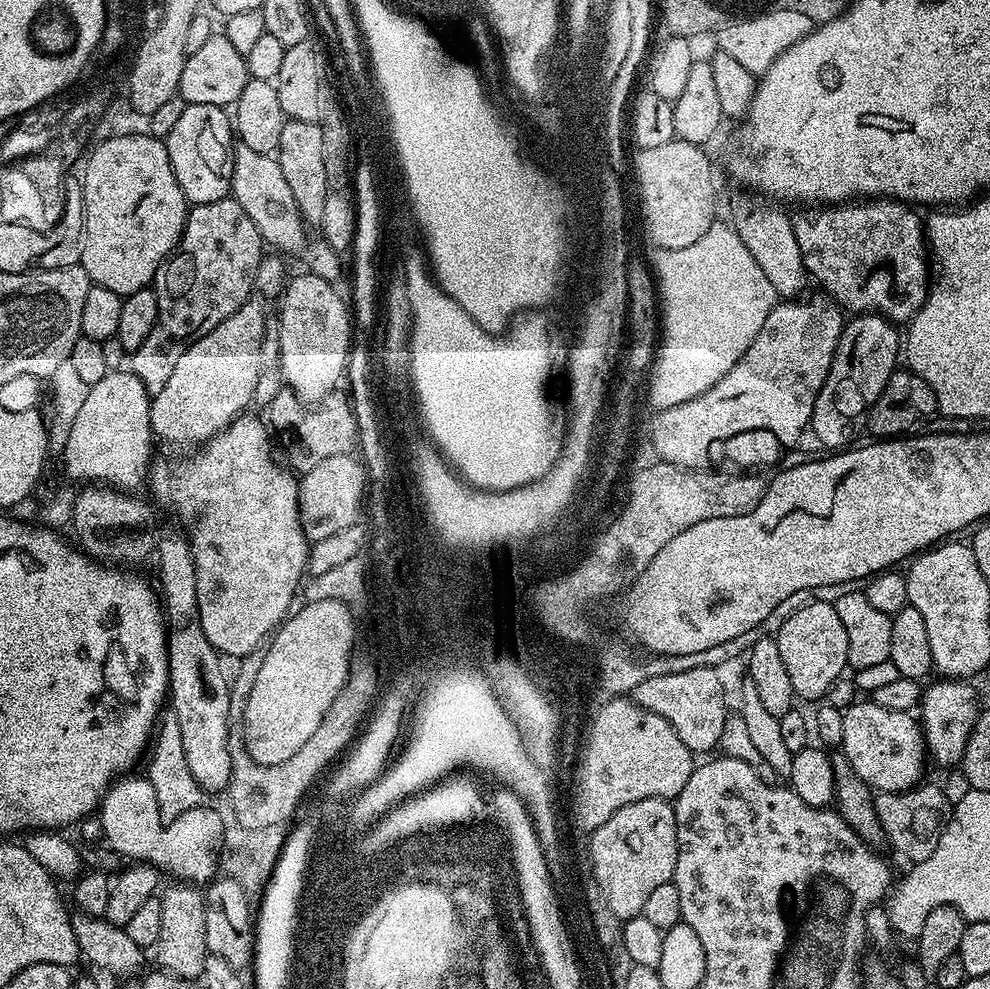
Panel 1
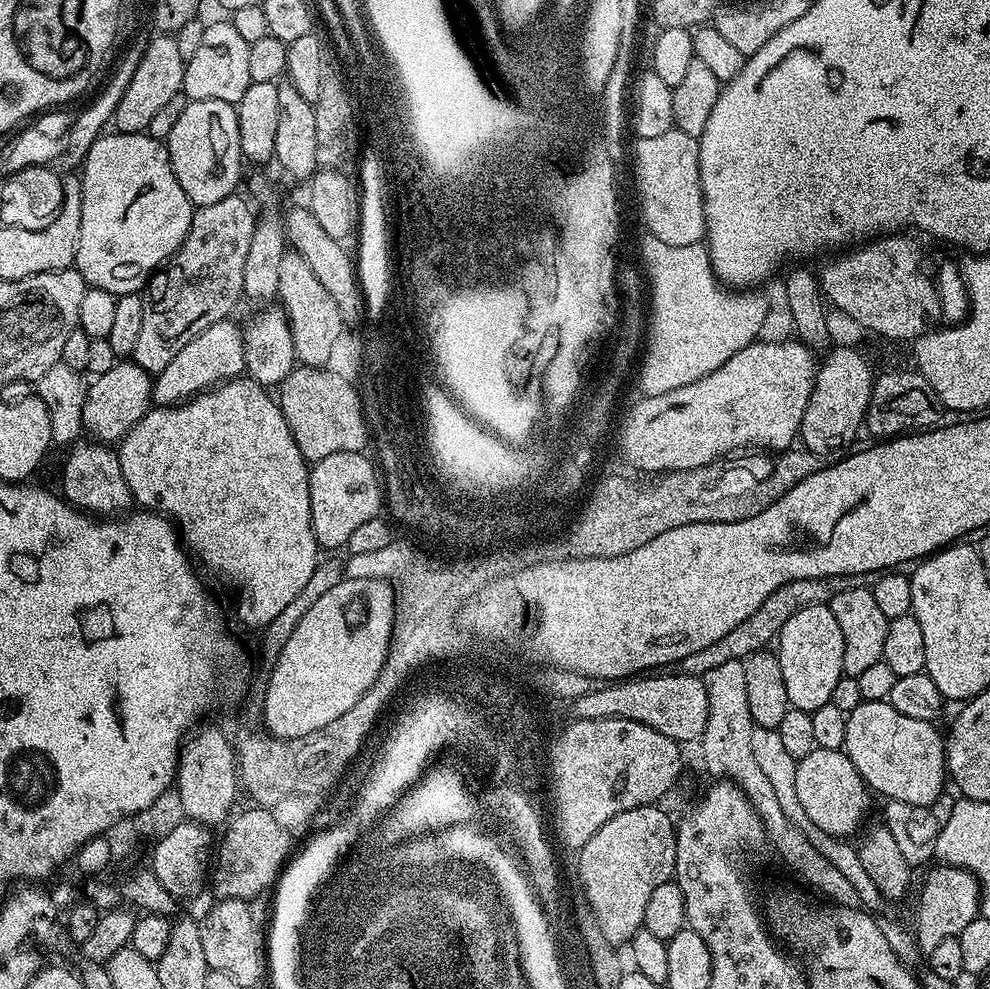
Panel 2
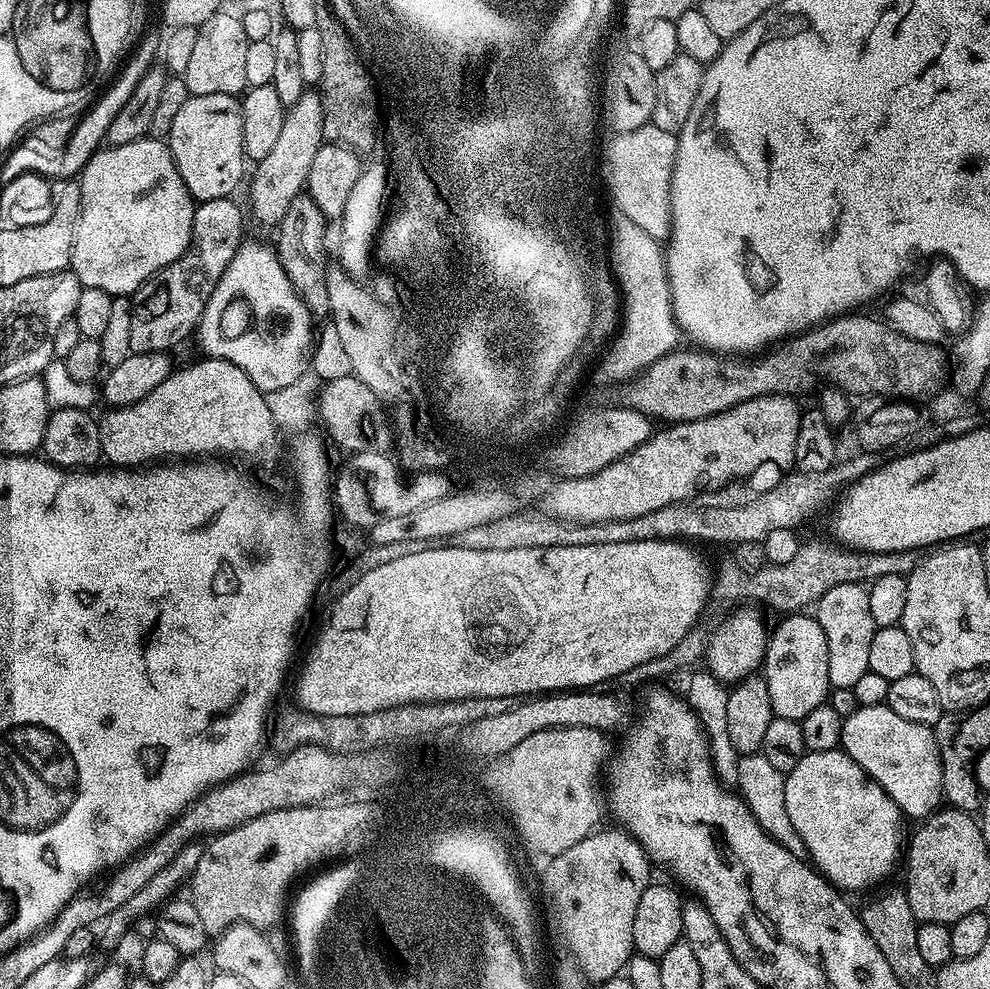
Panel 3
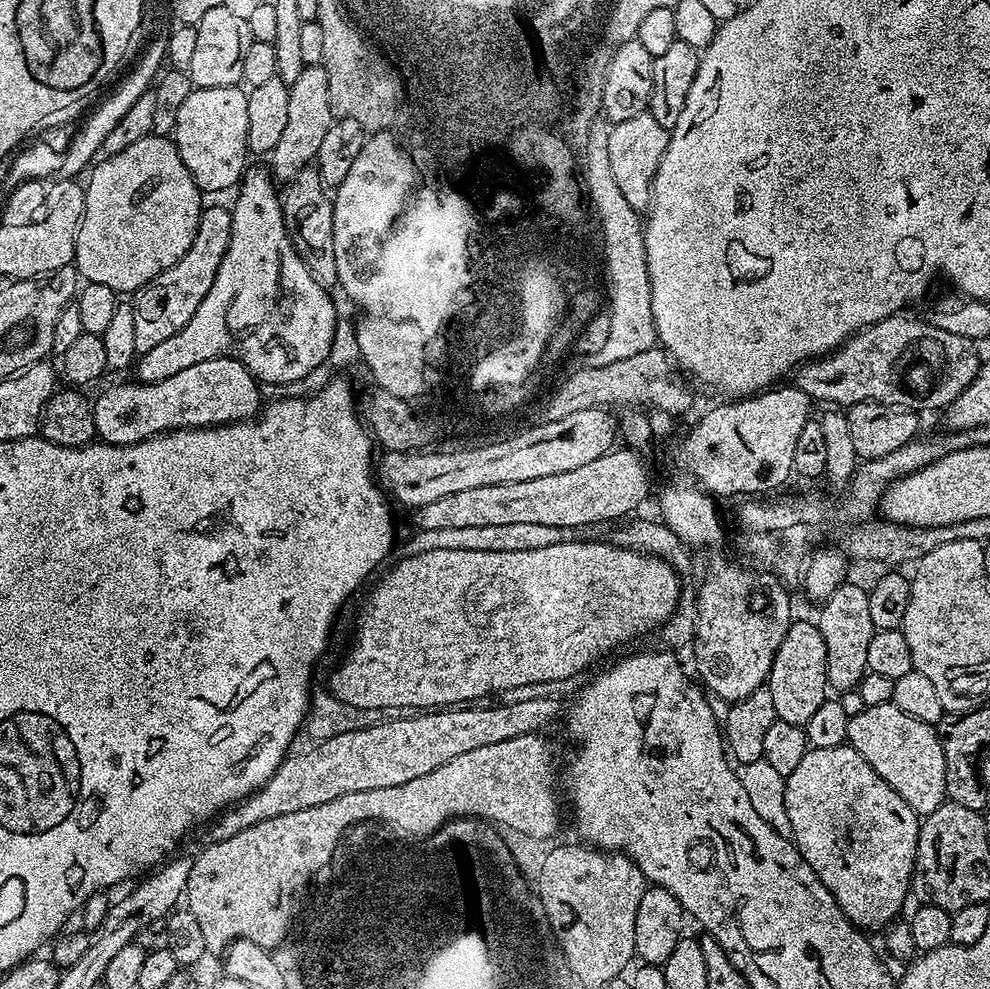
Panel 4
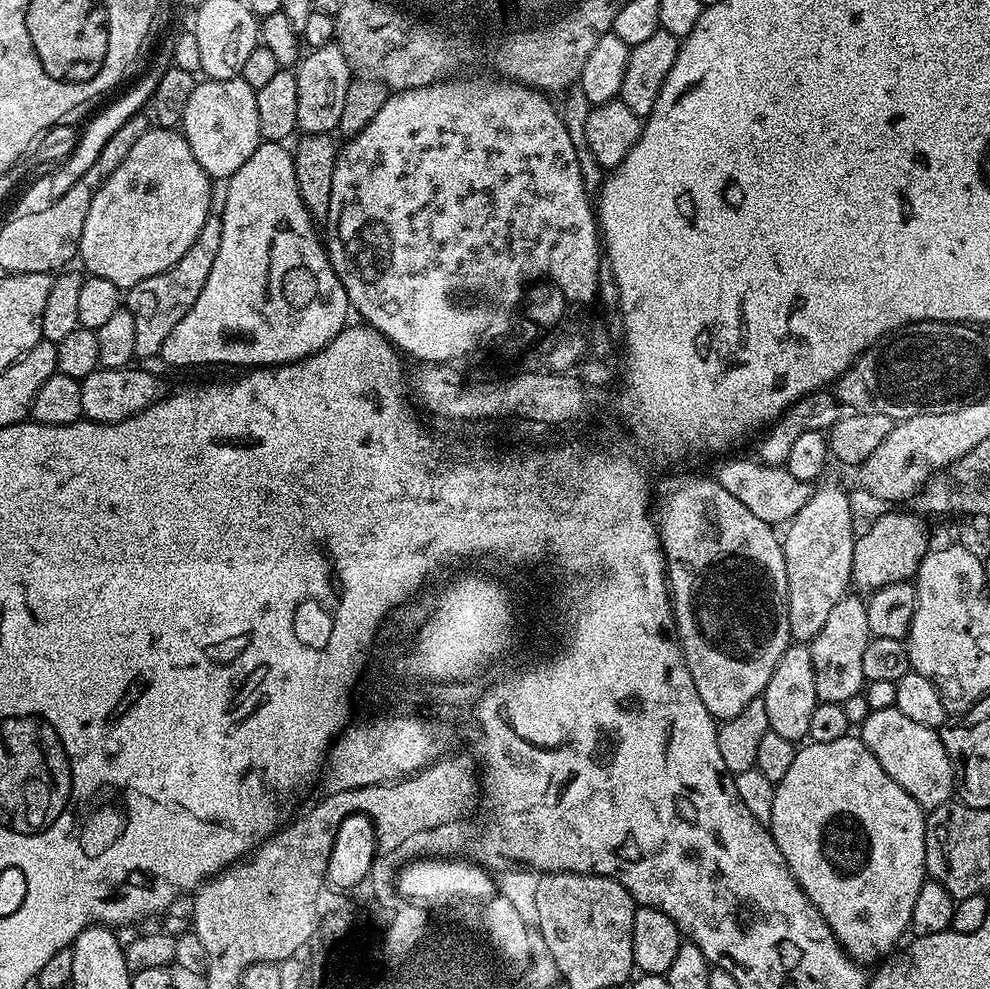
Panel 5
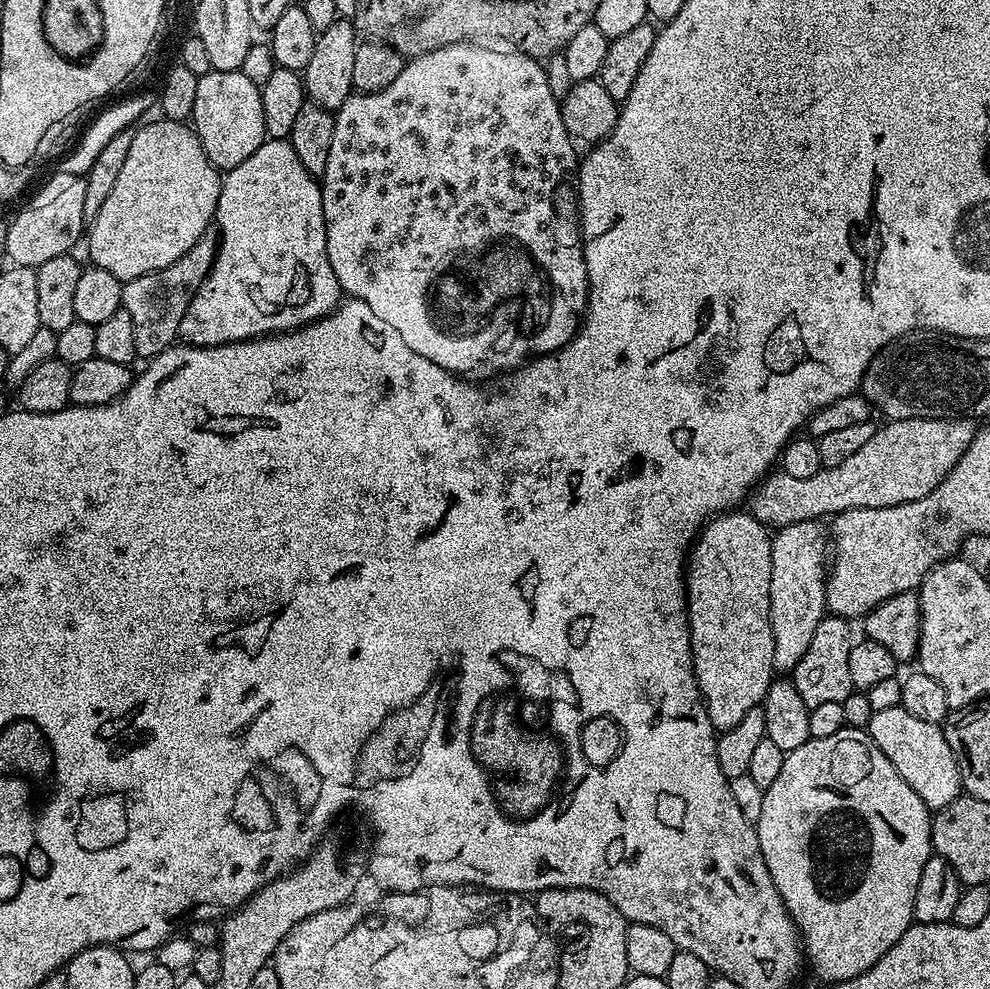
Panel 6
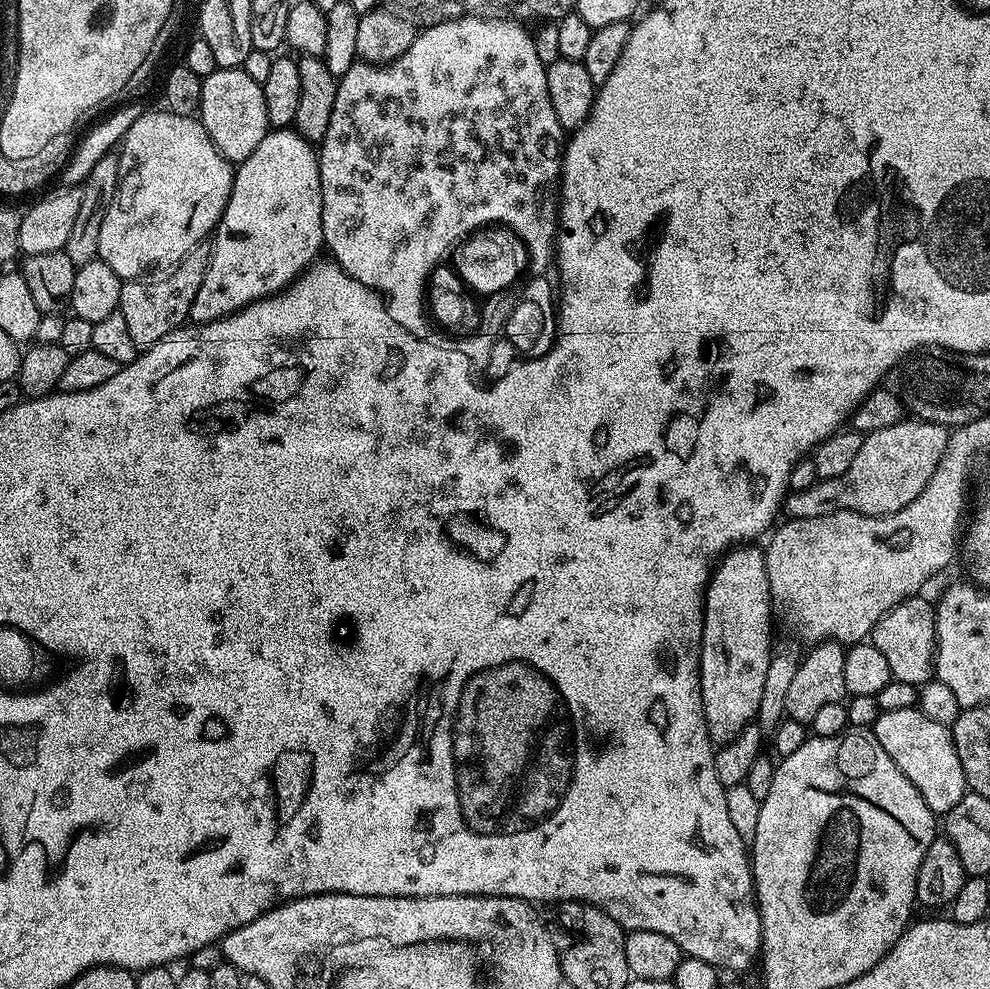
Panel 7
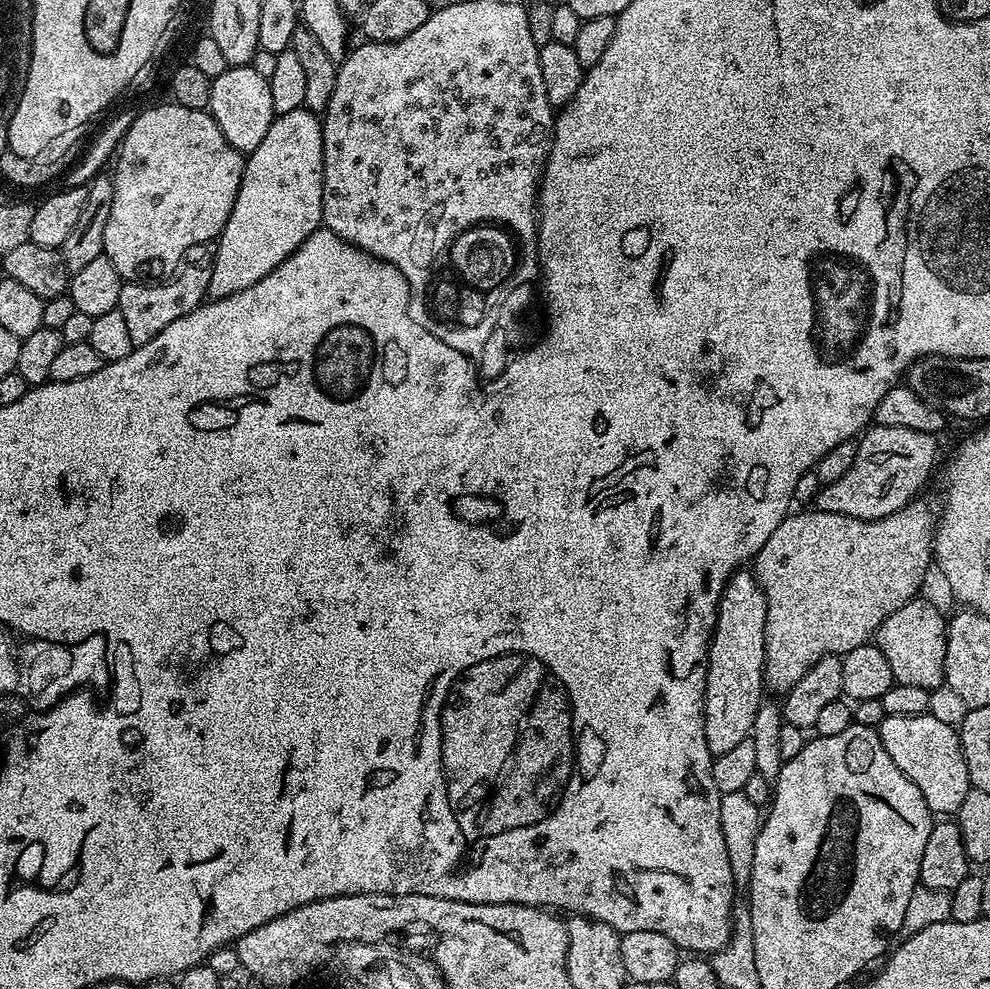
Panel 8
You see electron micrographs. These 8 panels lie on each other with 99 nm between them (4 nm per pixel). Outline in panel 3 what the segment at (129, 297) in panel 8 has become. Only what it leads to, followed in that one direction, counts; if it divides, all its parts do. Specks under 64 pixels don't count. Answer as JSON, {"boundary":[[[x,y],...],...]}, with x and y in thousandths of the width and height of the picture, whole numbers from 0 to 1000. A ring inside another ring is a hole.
{"boundary":[[[216,200],[215,202],[204,202],[199,205],[196,212],[196,224],[194,225],[194,240],[190,246],[190,251],[183,257],[183,259],[176,265],[172,265],[172,269],[168,269],[164,273],[160,273],[142,291],[132,300],[133,304],[133,321],[131,322],[131,350],[134,356],[168,356],[173,357],[174,352],[178,352],[190,339],[197,337],[202,330],[202,323],[208,313],[210,302],[216,297],[216,293],[220,289],[220,285],[224,281],[224,277],[228,277],[228,273],[232,269],[236,257],[242,251],[242,248],[247,246],[248,239],[246,239],[246,218],[248,222],[248,214],[237,206],[237,201],[234,200]]]}

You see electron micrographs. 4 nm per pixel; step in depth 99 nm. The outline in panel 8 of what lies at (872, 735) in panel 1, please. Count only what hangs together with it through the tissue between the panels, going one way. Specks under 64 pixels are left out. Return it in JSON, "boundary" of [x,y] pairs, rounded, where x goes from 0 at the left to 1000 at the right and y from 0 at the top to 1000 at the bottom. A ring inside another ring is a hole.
{"boundary":[[[894,724],[889,731],[889,749],[903,769],[903,775],[931,799],[935,815],[951,826],[961,826],[972,815],[972,807],[982,797],[980,783],[976,779],[976,766],[972,762],[970,741],[966,736],[947,730],[947,726],[931,724]]]}

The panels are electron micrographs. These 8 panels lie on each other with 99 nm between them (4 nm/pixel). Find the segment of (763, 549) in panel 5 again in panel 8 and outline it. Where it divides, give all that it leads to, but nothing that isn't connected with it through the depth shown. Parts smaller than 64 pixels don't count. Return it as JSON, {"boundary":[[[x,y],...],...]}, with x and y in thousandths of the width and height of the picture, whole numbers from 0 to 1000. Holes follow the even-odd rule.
{"boundary":[[[744,576],[739,579],[737,585],[731,589],[731,596],[727,602],[727,611],[723,615],[723,632],[719,638],[719,648],[715,651],[715,676],[713,677],[713,702],[711,703],[711,737],[713,738],[713,754],[719,759],[720,765],[734,762],[745,750],[757,747],[762,734],[762,726],[766,722],[768,713],[774,704],[772,690],[772,642],[774,641],[774,607],[772,599],[768,596],[763,581],[756,576]]]}

